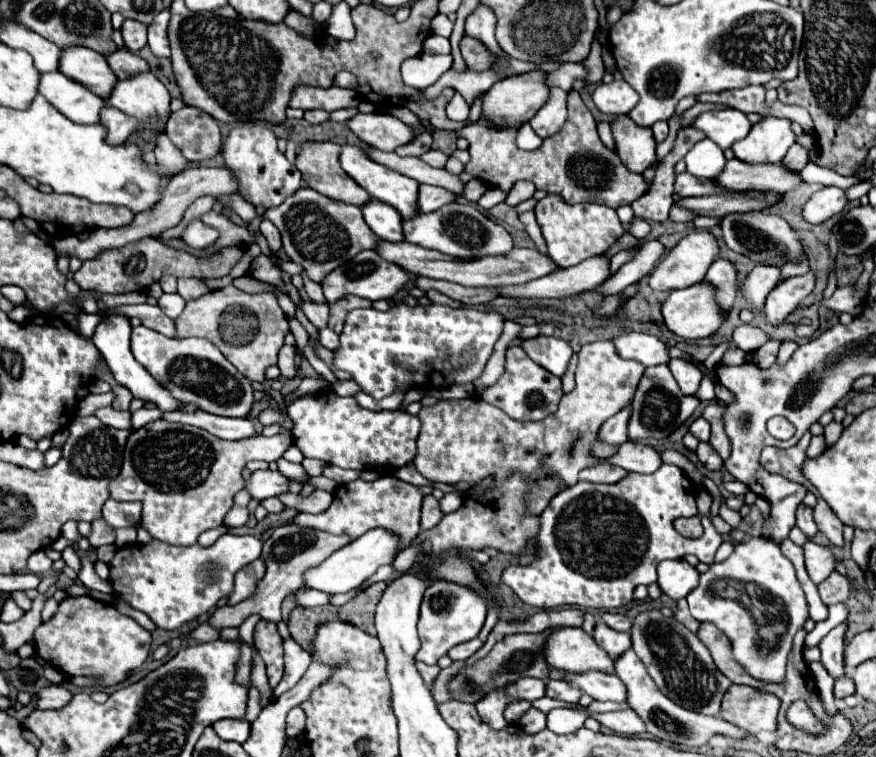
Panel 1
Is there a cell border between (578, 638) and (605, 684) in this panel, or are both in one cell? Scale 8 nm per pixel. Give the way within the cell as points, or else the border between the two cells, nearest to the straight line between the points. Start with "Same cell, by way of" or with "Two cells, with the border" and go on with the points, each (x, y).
Two cells, with the border (560, 670), (576, 673), (585, 673), (586, 671), (596, 670), (603, 671), (604, 673), (615, 674)

